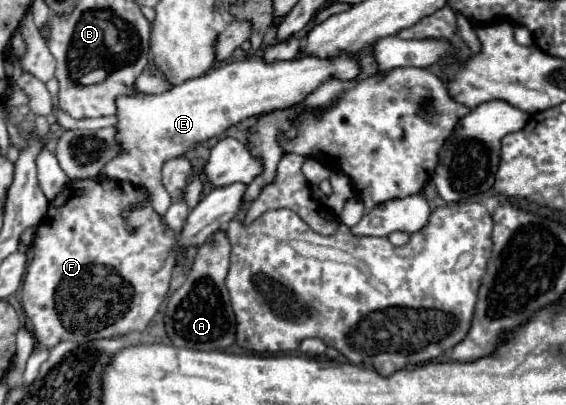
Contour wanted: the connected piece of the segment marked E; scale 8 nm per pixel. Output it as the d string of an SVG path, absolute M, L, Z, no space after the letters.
M341 55L333 61L295 57L291 61L275 63L265 63L261 57L253 57L209 69L209 73L175 85L159 95L133 93L117 97L115 141L121 151L103 167L101 175L147 187L153 197L151 201L155 211L163 217L171 205L171 197L161 185L161 167L165 161L185 155L195 145L221 135L231 125L237 125L247 117L259 117L267 111L285 109L299 103L329 77L353 79L357 73L359 65L351 55Z

